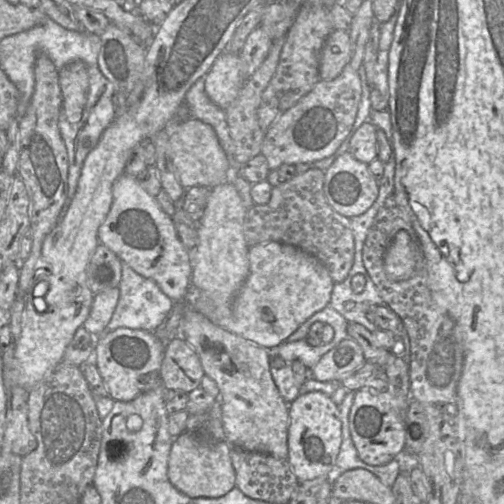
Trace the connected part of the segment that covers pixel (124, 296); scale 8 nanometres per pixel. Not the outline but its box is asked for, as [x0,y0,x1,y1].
[102,262,173,336]

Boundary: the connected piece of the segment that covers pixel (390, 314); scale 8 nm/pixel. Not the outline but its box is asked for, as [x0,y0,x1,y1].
[366,305,410,363]

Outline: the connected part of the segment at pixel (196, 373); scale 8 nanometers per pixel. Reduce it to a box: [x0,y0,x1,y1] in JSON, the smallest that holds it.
[160,337,205,393]

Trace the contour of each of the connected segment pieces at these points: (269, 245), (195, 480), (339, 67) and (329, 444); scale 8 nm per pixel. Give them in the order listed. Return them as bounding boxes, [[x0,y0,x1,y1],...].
[[184,241,335,348],[168,431,236,498],[319,29,352,81],[288,392,342,481]]

